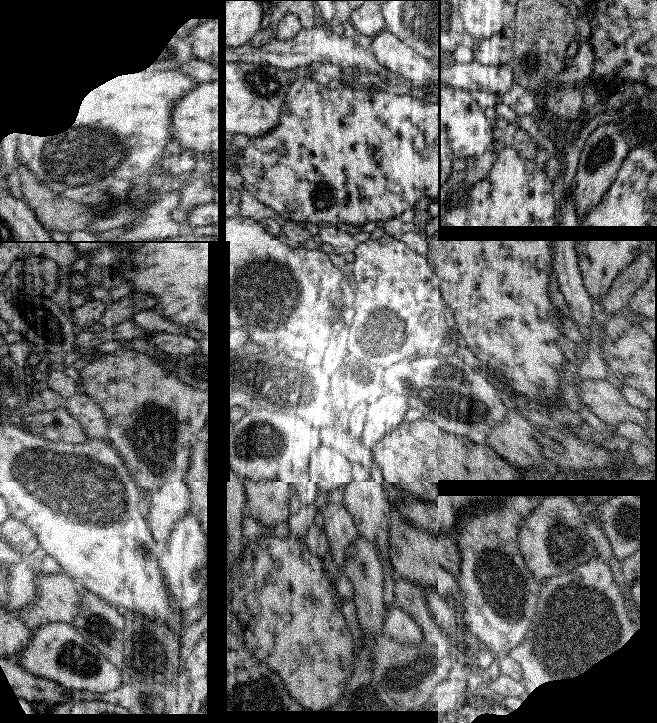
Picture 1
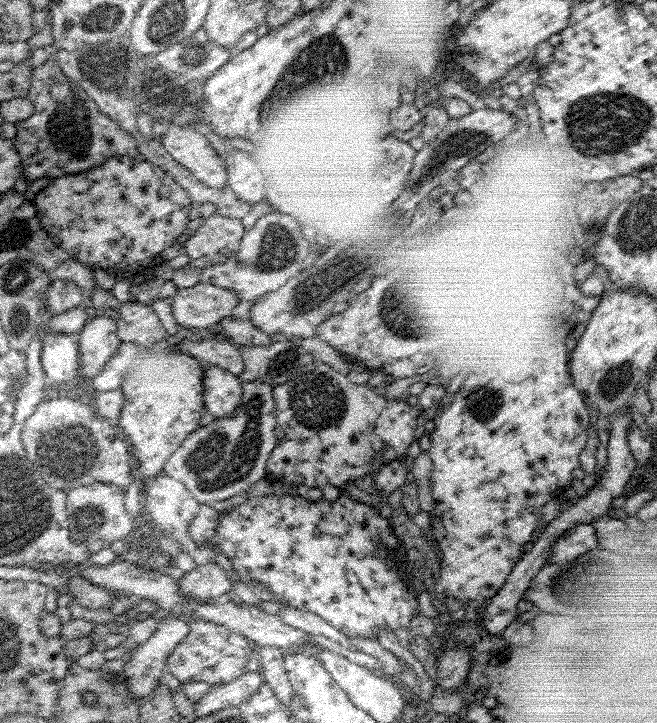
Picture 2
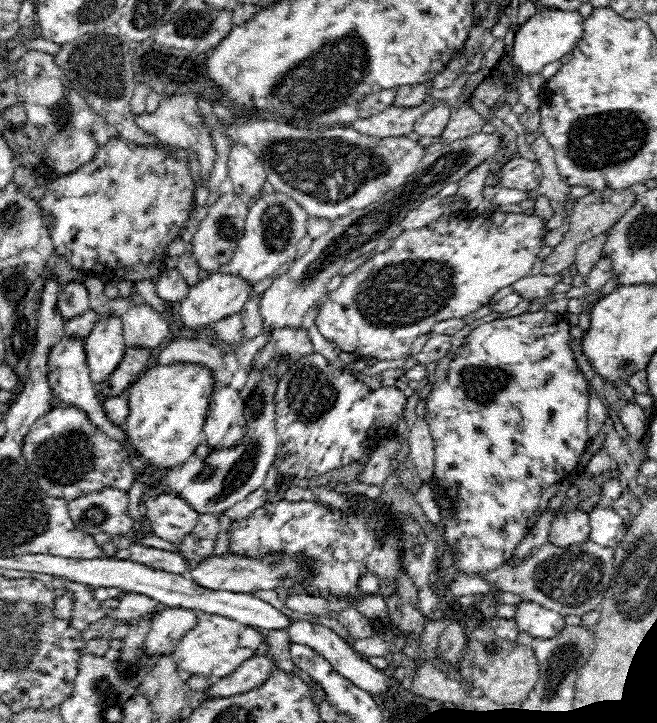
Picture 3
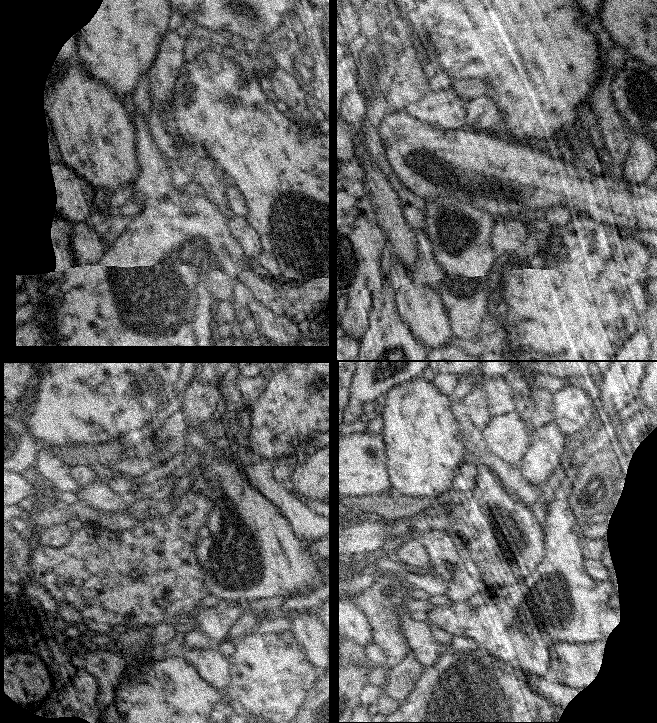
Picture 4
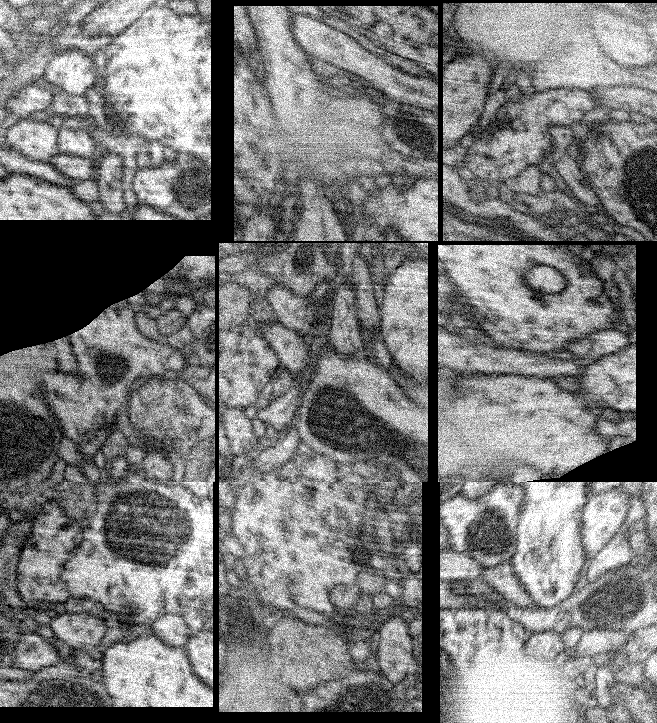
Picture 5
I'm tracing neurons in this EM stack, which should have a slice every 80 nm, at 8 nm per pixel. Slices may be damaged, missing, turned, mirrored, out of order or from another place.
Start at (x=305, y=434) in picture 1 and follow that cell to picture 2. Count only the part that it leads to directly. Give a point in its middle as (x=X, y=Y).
(x=273, y=248)

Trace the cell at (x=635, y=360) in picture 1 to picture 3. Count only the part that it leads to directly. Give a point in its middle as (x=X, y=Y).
(x=219, y=645)

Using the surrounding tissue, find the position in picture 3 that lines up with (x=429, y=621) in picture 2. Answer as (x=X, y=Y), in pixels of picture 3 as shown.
(x=426, y=604)

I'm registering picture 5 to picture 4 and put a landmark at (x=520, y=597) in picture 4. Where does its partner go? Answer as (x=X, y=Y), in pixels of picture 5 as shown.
(x=111, y=397)

